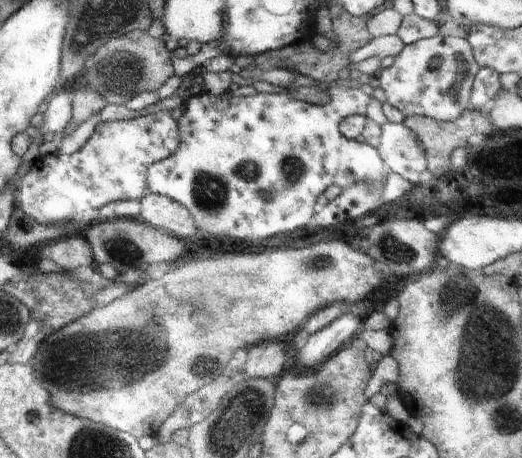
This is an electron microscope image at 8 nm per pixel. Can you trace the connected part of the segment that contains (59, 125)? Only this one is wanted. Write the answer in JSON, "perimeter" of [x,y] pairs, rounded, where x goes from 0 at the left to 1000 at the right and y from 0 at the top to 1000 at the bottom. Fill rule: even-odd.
{"perimeter":[[[125,188],[107,203],[88,227],[86,273],[77,279],[77,286],[86,293],[117,290],[136,273],[142,255],[142,207],[138,199]]]}

